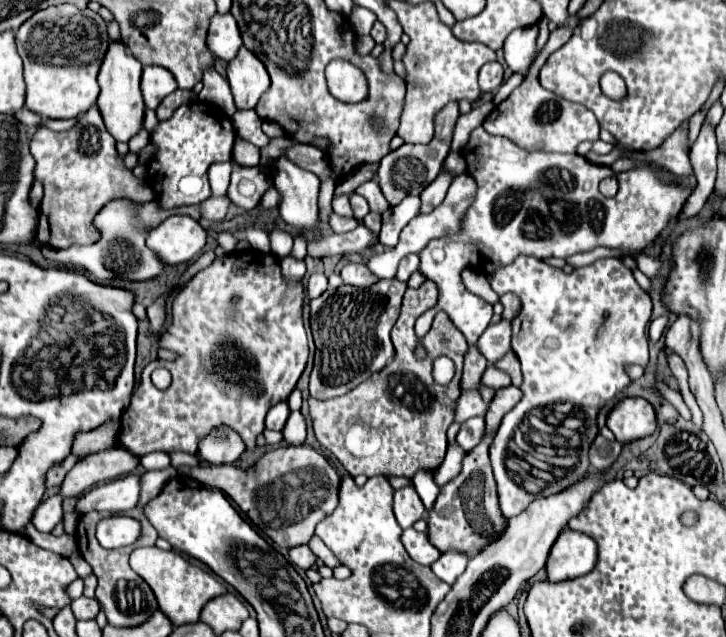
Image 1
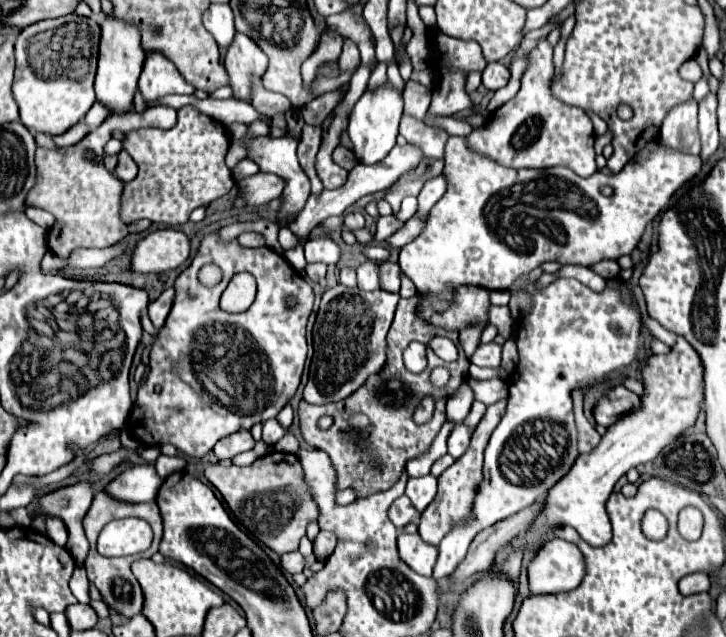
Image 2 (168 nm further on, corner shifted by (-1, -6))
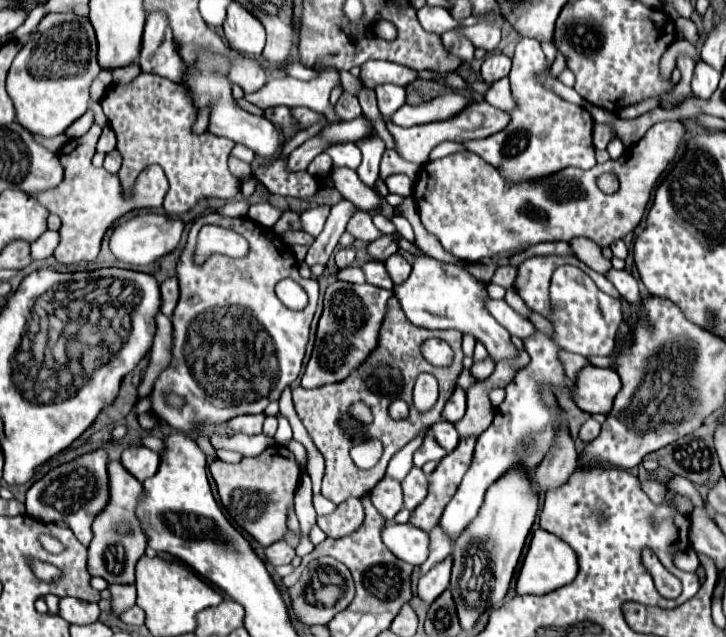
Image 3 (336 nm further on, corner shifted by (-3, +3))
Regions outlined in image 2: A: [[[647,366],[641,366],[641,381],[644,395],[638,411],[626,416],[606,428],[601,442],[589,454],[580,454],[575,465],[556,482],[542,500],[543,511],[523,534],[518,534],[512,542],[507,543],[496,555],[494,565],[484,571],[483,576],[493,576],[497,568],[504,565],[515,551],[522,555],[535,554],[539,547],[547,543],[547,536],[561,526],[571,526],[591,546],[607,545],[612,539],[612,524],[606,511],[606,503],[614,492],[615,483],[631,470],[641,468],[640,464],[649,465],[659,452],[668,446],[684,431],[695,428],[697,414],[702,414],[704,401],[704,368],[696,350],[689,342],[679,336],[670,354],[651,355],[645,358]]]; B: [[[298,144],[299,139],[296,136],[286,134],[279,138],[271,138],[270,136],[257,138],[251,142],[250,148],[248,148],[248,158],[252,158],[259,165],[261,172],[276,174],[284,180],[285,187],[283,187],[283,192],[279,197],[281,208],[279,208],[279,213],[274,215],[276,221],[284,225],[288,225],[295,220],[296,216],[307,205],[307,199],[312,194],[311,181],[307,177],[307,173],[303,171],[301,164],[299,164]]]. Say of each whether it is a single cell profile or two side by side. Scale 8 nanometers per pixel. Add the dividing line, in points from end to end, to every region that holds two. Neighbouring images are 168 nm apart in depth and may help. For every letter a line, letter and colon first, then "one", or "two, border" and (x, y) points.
A: one
B: one

